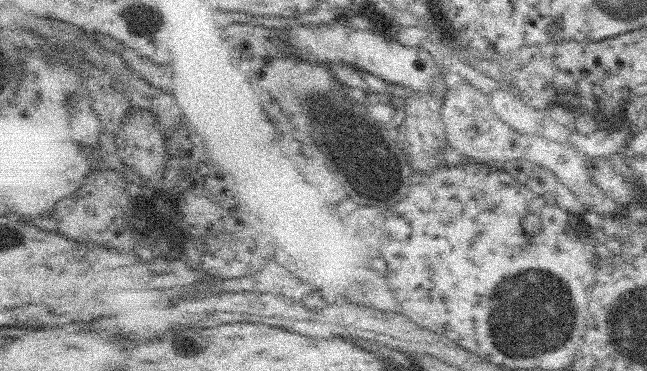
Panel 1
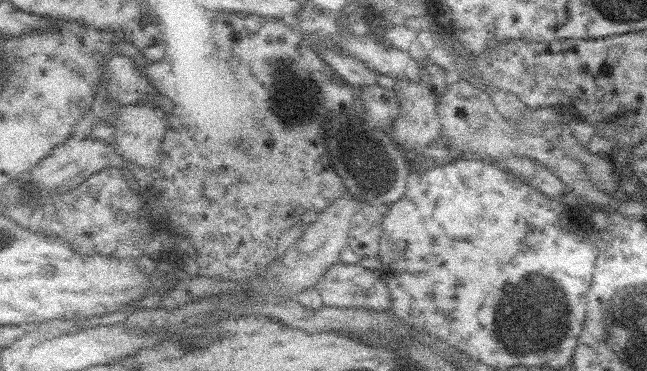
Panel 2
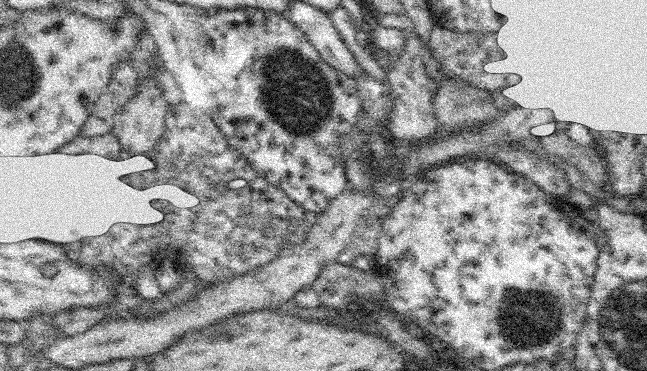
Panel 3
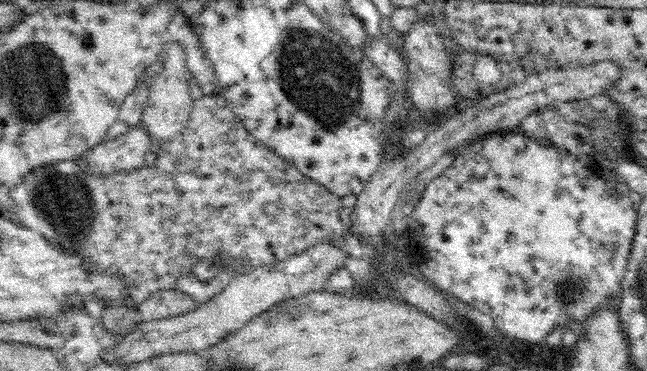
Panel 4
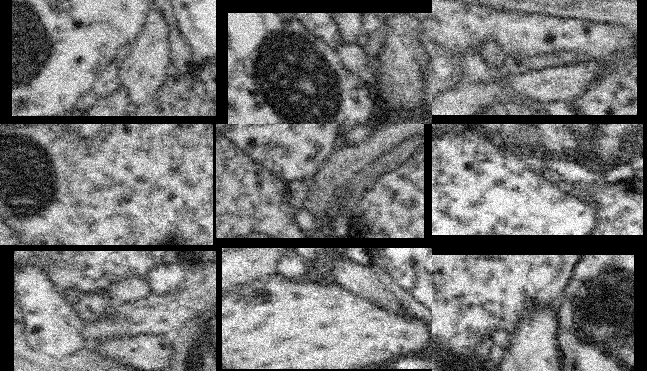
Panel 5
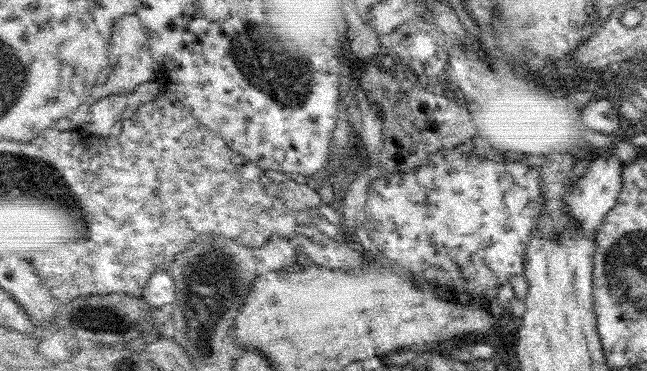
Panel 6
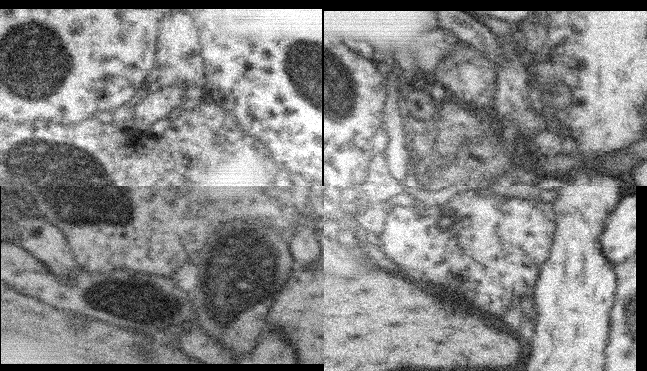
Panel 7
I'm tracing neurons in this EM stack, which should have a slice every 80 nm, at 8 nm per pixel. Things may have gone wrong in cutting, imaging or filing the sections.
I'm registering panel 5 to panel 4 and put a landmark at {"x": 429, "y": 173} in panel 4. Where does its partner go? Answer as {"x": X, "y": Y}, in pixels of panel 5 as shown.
{"x": 380, "y": 165}

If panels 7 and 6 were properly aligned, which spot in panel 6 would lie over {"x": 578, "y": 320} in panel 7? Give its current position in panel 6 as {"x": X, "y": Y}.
{"x": 564, "y": 282}

